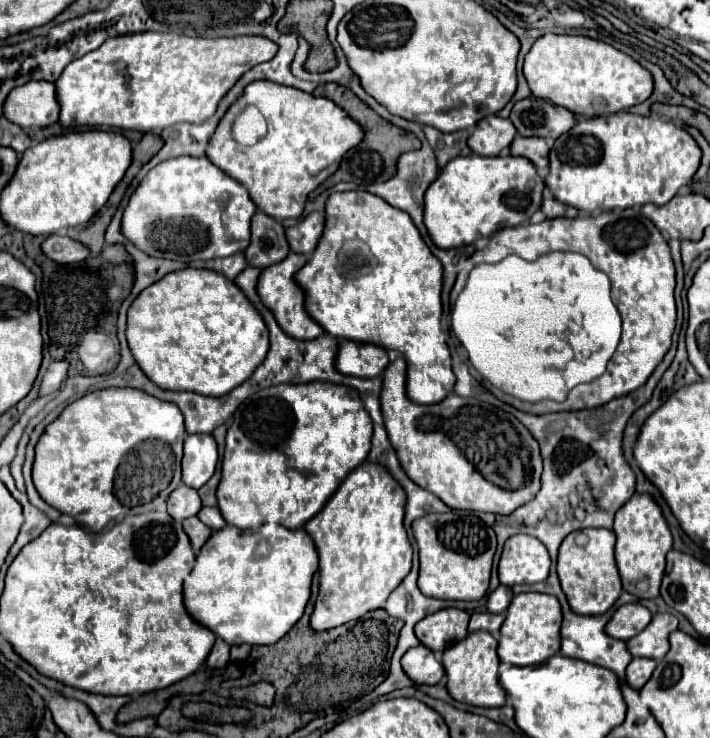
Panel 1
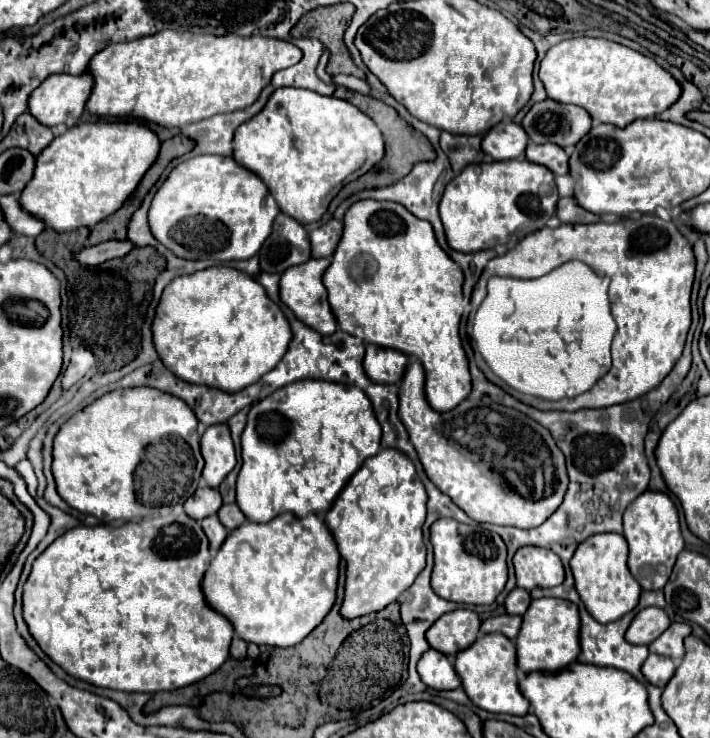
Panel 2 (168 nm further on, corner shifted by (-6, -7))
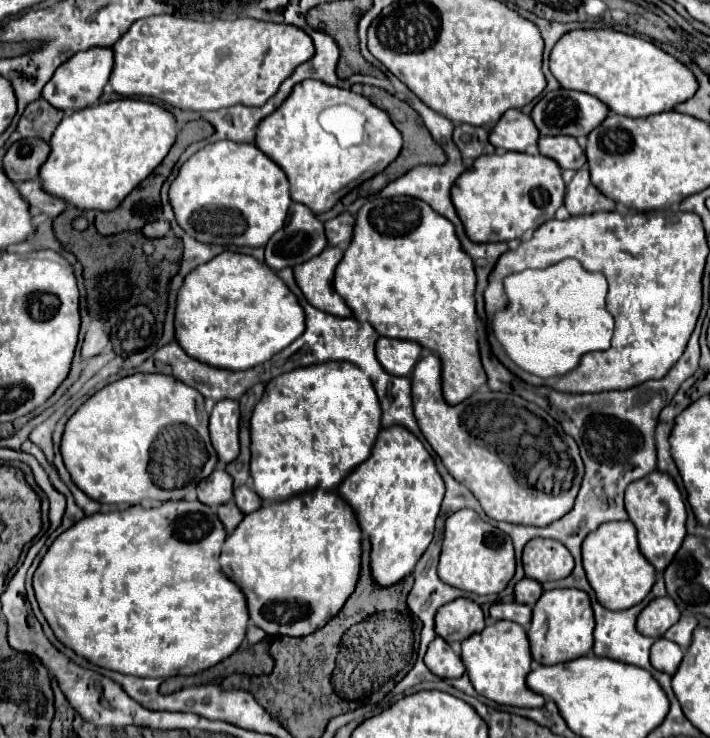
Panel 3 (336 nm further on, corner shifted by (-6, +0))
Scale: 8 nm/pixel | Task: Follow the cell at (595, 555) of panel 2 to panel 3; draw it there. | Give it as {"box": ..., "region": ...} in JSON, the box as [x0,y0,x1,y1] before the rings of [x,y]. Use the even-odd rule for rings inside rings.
{"box":[582,522,656,610],"region":[[[606,522],[590,532],[582,542],[582,564],[590,586],[596,590],[598,602],[612,610],[624,610],[640,604],[656,582],[656,568],[638,548],[636,526],[626,522]]]}

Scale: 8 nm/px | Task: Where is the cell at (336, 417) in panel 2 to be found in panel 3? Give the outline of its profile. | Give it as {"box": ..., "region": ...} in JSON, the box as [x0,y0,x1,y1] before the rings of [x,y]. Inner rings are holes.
{"box":[250,362,382,502],"region":[[[324,362],[276,376],[266,384],[250,422],[254,490],[268,502],[312,488],[336,490],[370,456],[382,428],[380,416],[370,378],[352,362]]]}

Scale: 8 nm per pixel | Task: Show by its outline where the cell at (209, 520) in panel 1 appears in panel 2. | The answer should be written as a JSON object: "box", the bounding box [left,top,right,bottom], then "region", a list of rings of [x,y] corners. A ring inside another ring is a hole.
{"box":[218,503,246,531],"region":[[[234,503],[232,505],[222,505],[220,511],[218,511],[218,519],[220,519],[220,523],[224,523],[224,527],[228,531],[234,531],[236,527],[246,523],[246,517],[238,509],[238,505],[234,505]]]}

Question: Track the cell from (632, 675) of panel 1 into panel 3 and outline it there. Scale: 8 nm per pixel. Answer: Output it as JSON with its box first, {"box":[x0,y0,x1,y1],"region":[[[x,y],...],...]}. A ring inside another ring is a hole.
{"box":[650,638,684,674],"region":[[[658,638],[654,644],[652,644],[652,654],[650,654],[650,662],[656,670],[662,670],[662,672],[668,672],[668,674],[674,674],[676,668],[680,666],[684,658],[684,652],[682,648],[672,642],[672,640],[666,640],[666,638]]]}

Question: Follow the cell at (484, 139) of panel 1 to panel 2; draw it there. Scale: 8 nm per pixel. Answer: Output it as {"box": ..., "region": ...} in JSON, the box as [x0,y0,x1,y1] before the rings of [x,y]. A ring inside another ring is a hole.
{"box":[482,121,528,161],"region":[[[502,121],[492,127],[482,139],[482,151],[494,161],[518,159],[528,145],[528,135],[524,129],[512,121]]]}

